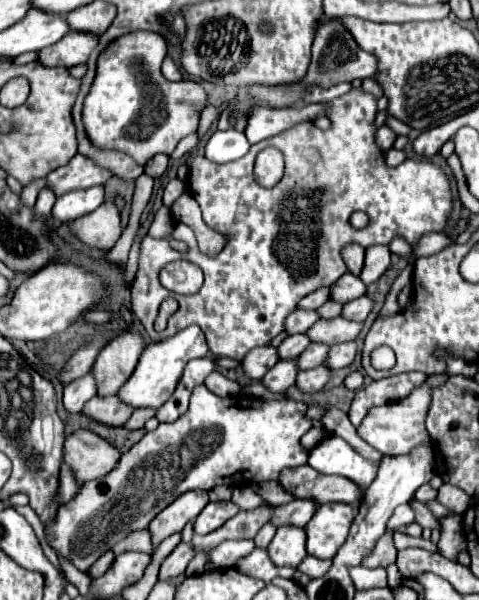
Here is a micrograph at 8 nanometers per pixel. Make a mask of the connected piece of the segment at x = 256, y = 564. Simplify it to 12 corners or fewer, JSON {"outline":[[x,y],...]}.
{"outline":[[252,550],[234,566],[246,576],[270,582],[292,578],[294,568],[276,568],[266,550]]}

